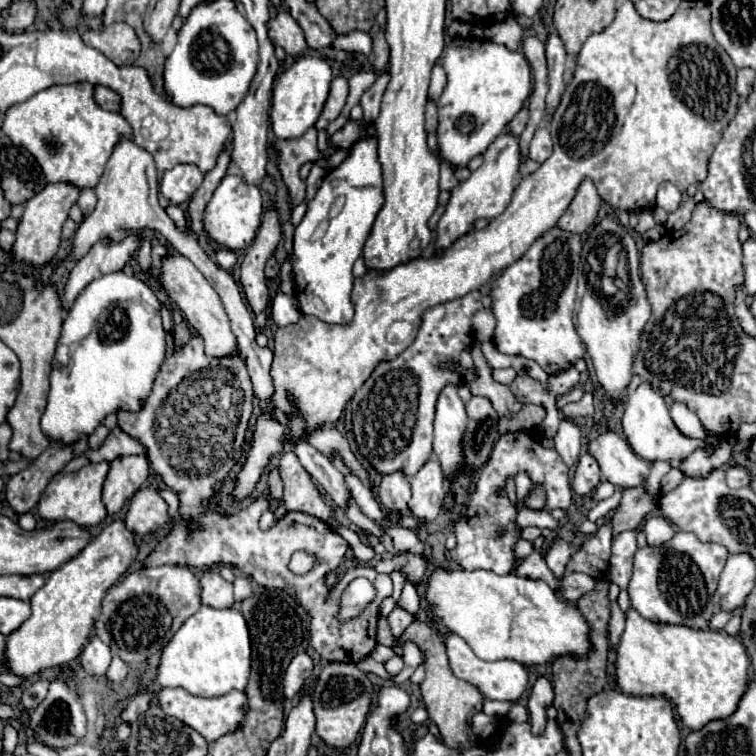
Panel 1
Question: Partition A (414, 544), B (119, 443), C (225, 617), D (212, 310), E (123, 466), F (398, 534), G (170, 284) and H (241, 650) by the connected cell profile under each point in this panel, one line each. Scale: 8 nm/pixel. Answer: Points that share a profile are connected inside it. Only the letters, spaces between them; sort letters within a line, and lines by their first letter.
A F
B
C H
D G
E

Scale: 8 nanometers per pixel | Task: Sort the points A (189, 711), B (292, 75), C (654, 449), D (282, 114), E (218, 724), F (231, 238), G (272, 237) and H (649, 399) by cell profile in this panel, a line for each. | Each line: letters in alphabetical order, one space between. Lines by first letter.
A E
B D
C H
F
G

